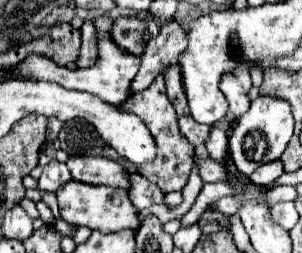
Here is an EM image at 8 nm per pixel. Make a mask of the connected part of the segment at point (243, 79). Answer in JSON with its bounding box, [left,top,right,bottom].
[220,63,252,129]

